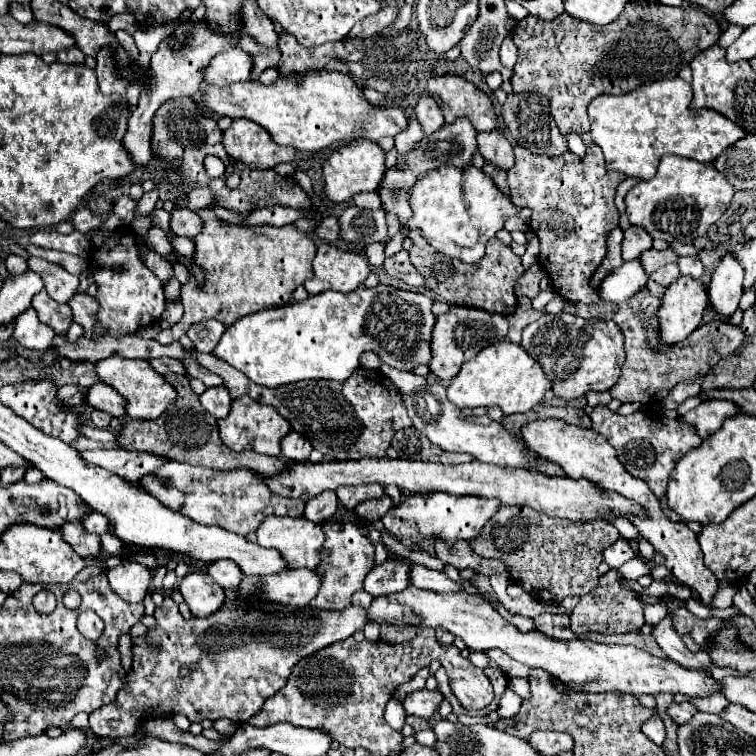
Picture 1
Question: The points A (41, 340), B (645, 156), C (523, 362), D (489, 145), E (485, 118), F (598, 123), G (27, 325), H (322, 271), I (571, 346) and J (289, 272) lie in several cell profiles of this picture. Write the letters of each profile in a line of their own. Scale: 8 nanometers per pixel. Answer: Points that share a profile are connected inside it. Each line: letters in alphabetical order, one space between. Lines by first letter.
A G
B F
C
D
E
H
I
J

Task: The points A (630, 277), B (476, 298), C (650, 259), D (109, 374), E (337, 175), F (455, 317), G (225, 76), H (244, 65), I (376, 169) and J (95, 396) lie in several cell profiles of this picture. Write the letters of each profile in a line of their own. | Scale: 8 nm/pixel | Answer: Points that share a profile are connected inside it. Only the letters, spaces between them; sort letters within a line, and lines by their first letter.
A
B
C
D
E I
F
G H
J

